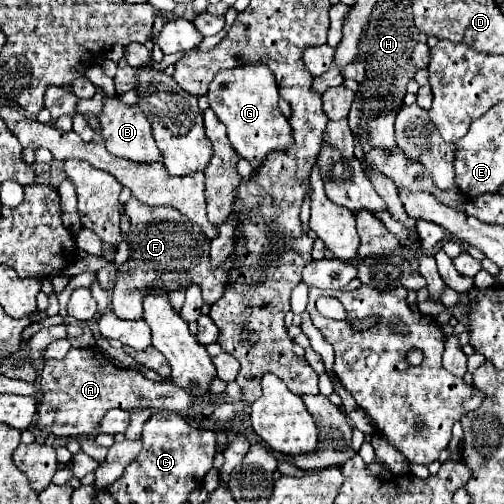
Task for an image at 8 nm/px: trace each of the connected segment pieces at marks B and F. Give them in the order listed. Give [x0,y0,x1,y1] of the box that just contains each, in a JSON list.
[[99,95,163,163],[111,197,235,321]]

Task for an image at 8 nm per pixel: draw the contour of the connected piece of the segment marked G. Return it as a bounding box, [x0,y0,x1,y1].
[207,63,291,169]

